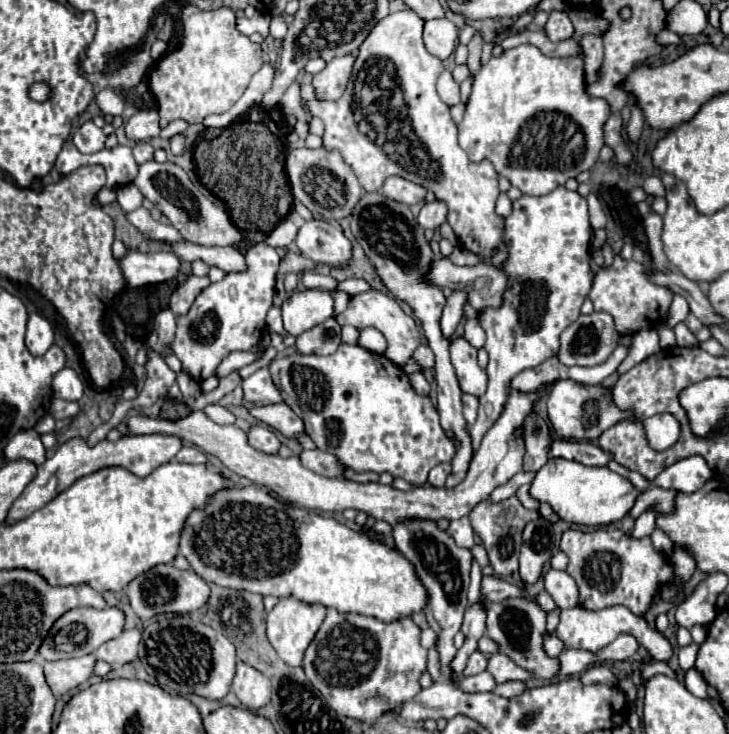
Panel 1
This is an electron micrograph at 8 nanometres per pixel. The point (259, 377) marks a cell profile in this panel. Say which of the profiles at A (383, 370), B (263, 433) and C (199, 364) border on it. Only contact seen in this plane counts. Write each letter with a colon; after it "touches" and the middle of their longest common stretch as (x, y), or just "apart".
A: touches (274, 384)
B: apart
C: apart

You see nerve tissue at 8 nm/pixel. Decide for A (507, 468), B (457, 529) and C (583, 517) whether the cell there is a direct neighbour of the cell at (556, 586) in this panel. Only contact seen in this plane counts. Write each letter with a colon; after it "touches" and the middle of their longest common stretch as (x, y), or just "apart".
A: apart
B: apart
C: apart

